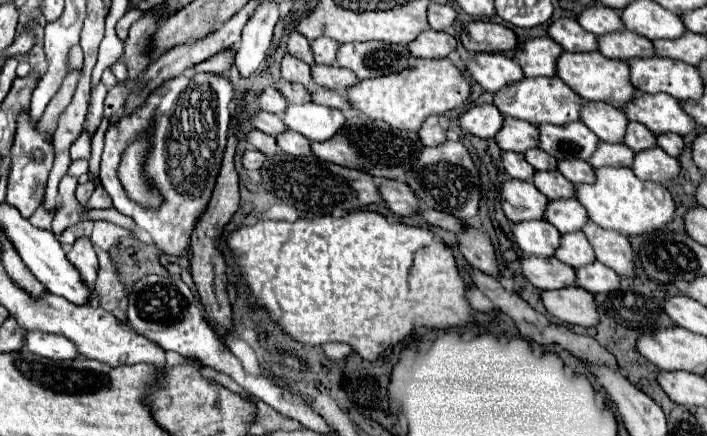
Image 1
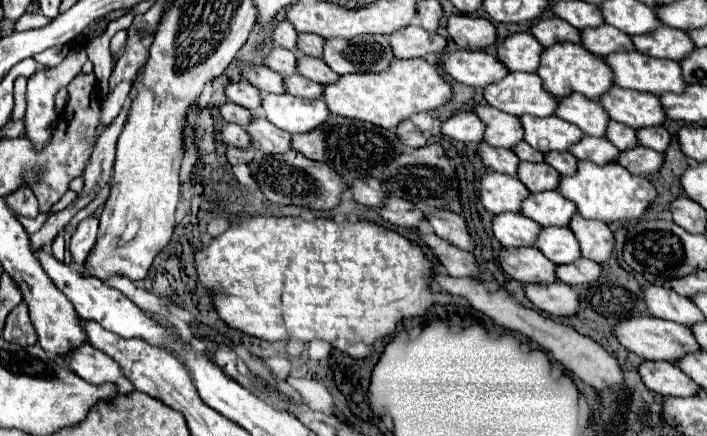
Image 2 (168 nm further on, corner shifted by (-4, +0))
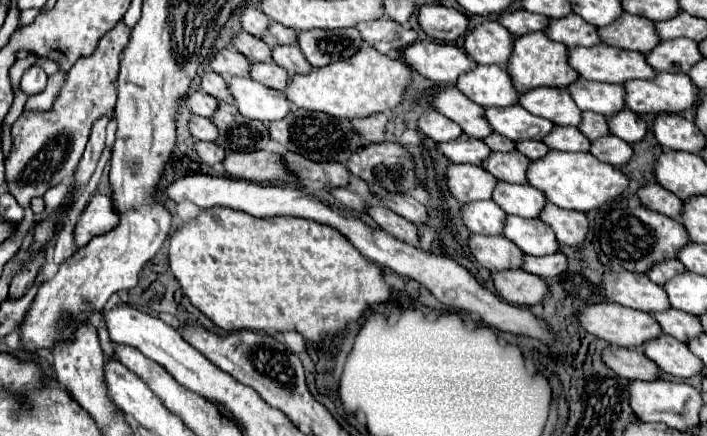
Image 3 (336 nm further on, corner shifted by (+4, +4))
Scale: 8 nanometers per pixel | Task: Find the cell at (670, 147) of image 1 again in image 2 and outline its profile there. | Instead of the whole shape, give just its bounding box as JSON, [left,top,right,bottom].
[637,126,671,152]

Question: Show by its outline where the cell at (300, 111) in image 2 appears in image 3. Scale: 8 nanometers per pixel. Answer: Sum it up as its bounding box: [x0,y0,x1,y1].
[227,76,291,122]

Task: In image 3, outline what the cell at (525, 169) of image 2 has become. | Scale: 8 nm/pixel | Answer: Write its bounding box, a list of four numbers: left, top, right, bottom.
[481,152,531,184]

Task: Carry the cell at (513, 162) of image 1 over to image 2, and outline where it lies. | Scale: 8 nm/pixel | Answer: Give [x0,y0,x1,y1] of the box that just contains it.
[479,142,521,176]

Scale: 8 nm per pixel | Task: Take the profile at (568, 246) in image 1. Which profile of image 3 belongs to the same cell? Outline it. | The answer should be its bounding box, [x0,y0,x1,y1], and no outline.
[503,216,559,256]

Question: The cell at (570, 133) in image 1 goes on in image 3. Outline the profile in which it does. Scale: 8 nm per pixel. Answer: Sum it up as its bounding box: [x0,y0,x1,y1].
[485,106,553,140]

